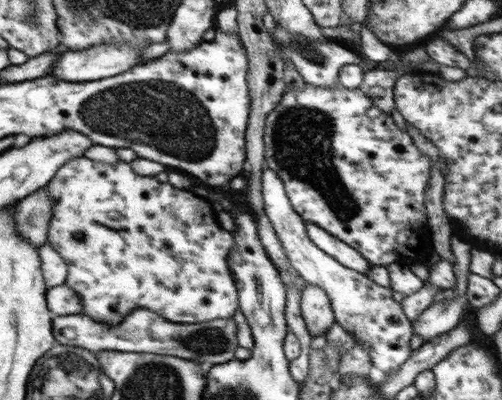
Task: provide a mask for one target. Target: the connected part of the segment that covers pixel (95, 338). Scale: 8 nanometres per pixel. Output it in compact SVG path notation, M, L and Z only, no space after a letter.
M136 309L117 326L97 322L83 314L57 316L52 322L55 327L56 343L80 347L96 354L99 351L121 351L122 353L152 353L175 356L196 361L204 366L219 365L235 360L237 323L228 320L214 320L195 324L173 324L153 313L151 309Z

